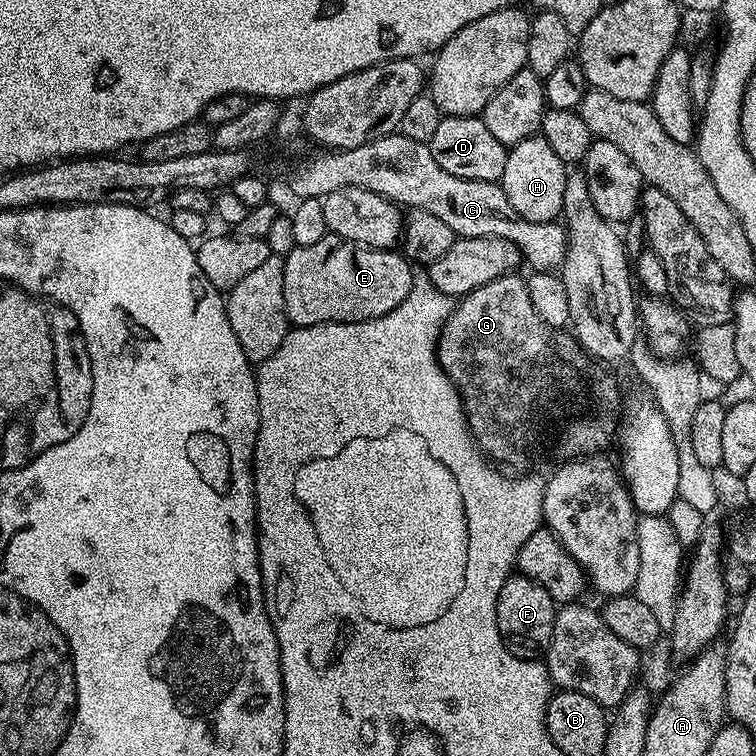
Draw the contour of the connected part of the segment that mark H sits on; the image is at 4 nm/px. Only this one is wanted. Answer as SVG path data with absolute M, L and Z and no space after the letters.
M537 134L508 149L506 170L502 170L498 183L510 206L519 216L526 218L526 222L551 224L564 211L567 177L564 160L550 150L550 142Z

